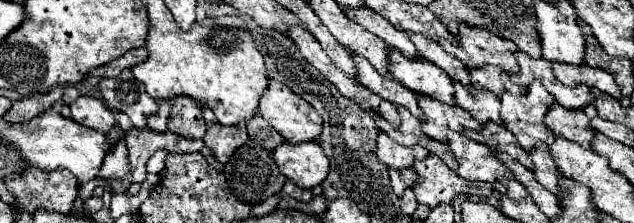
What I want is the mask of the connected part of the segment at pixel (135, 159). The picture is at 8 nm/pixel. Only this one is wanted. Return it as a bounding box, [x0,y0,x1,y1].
[125,129,203,183]

